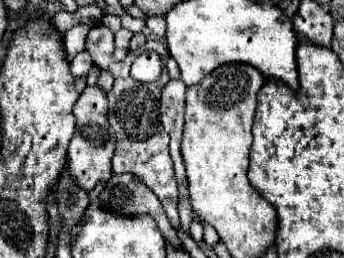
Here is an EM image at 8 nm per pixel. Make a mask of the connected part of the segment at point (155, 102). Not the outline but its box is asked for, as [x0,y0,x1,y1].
[87,24,179,228]

